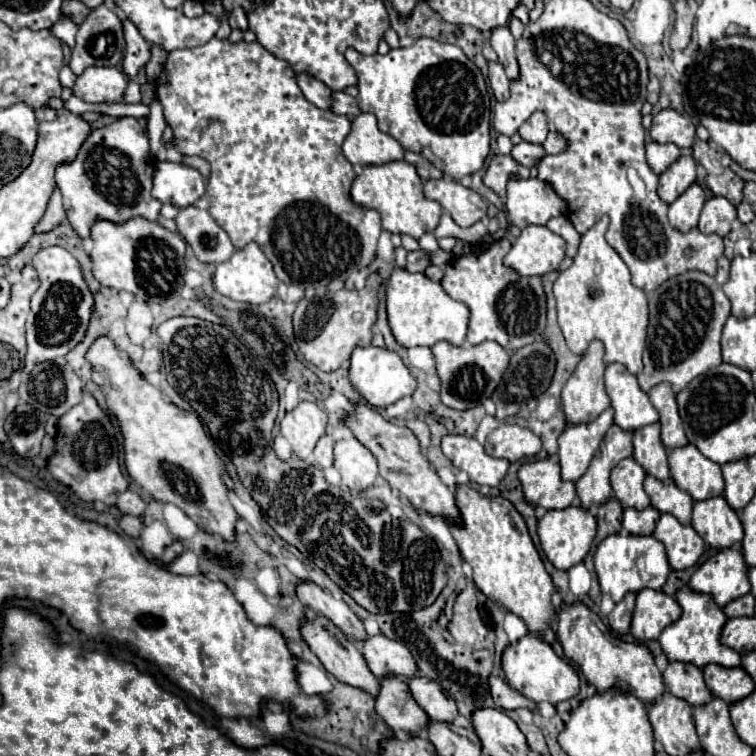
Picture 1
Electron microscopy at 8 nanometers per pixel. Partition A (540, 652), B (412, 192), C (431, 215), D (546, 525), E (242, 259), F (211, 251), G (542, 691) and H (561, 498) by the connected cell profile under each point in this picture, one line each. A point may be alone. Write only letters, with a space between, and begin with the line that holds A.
A G
B C
D
E
F
H

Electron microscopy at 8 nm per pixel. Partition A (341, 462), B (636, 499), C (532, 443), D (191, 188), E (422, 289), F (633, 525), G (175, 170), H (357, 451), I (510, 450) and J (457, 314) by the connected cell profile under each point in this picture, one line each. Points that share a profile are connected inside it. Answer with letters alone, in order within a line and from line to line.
A H
B
C I
D G
E J
F

